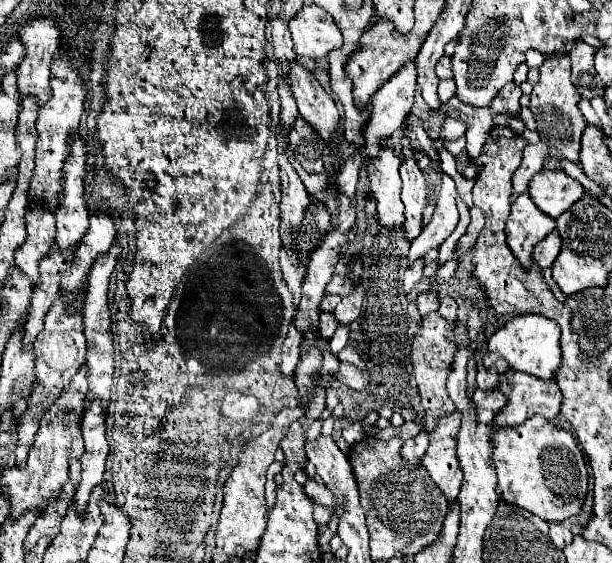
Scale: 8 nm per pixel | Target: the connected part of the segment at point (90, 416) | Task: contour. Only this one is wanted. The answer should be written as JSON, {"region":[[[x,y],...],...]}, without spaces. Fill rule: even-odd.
{"region":[[[95,400],[83,414],[83,440],[85,440],[85,454],[81,458],[81,484],[73,498],[73,508],[77,514],[83,516],[91,490],[103,482],[105,472],[105,458],[109,452],[109,444],[105,440],[105,422],[103,422],[103,408],[101,402]]]}

